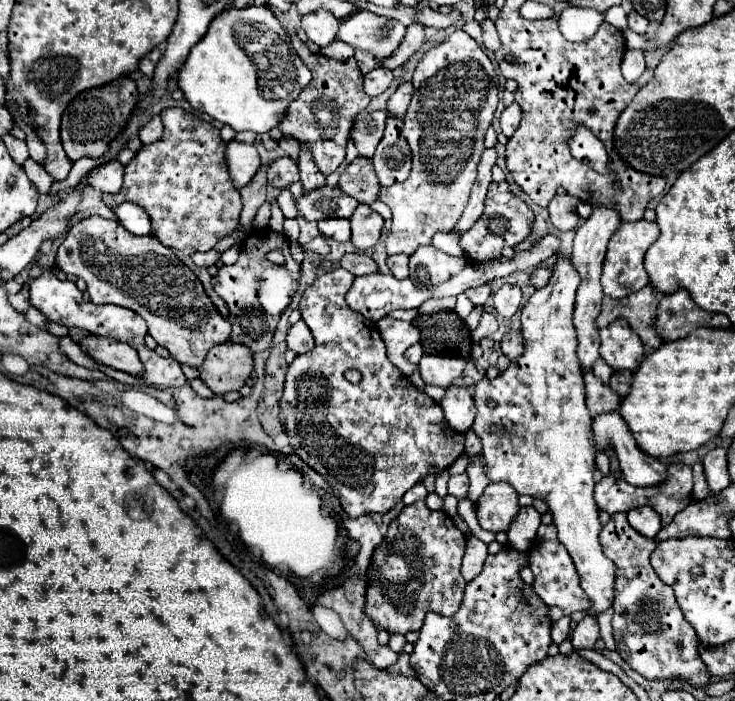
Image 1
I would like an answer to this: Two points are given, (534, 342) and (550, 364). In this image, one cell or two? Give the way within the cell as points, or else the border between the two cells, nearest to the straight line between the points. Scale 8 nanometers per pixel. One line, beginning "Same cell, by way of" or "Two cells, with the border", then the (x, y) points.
Same cell, by way of (544, 354)

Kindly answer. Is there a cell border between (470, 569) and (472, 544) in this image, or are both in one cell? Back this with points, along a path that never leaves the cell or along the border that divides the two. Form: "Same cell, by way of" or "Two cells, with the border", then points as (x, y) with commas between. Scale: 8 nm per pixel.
Same cell, by way of (474, 555)

